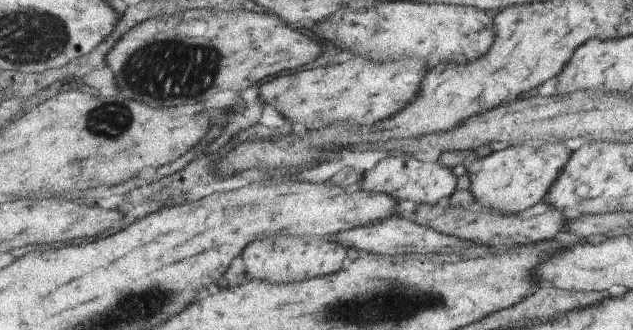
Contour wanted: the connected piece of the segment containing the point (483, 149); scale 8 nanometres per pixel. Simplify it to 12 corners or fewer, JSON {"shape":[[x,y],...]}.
{"shape":[[488,145],[441,153],[438,161],[471,190],[471,167],[493,151]]}

